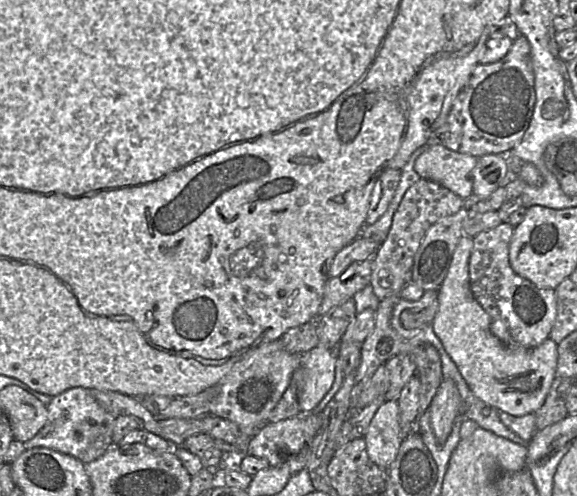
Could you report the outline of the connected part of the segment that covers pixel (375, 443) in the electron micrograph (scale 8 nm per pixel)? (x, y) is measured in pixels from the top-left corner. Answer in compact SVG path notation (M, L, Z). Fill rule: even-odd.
M386 400L379 407L363 438L366 441L369 458L388 470L405 438L400 427L398 401Z

